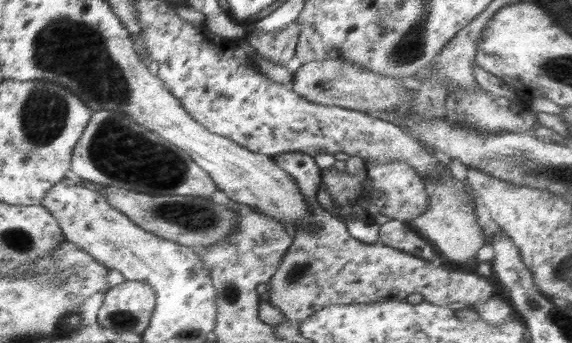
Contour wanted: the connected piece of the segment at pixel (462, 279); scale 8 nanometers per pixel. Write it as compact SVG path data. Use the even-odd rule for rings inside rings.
M298 151L274 154L272 158L296 181L311 212L311 220L307 224L299 224L291 231L292 244L269 280L265 296L259 296L276 306L286 322L300 324L327 306L408 300L412 294L420 294L424 301L436 306L454 302L475 304L494 295L492 282L477 273L450 270L380 242L366 244L352 238L343 219L317 203L317 186L322 182L322 170L314 162L314 157Z

